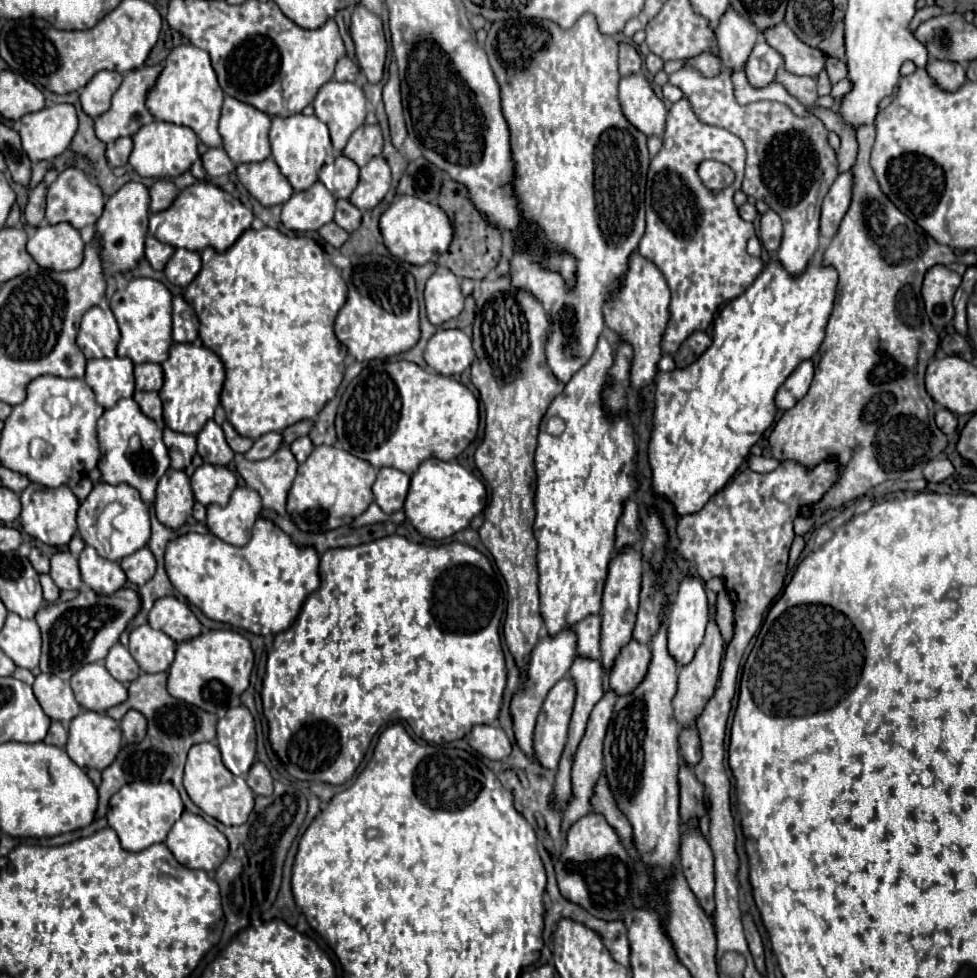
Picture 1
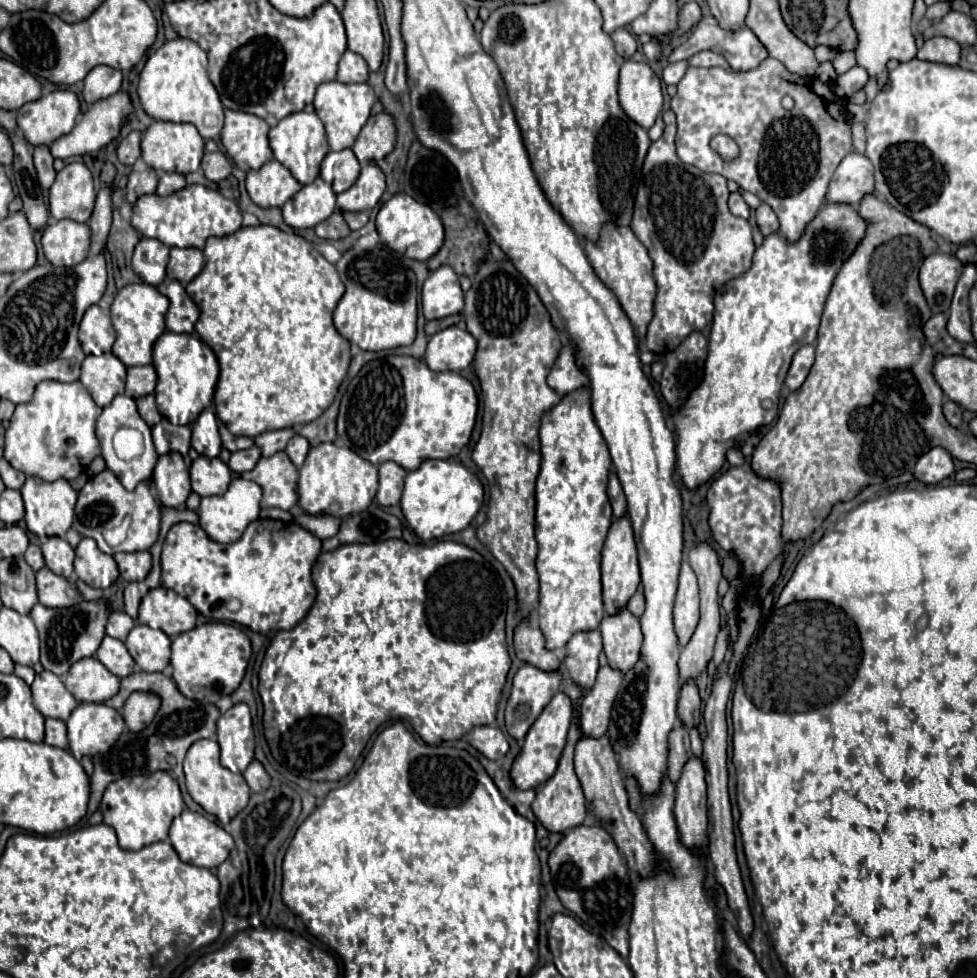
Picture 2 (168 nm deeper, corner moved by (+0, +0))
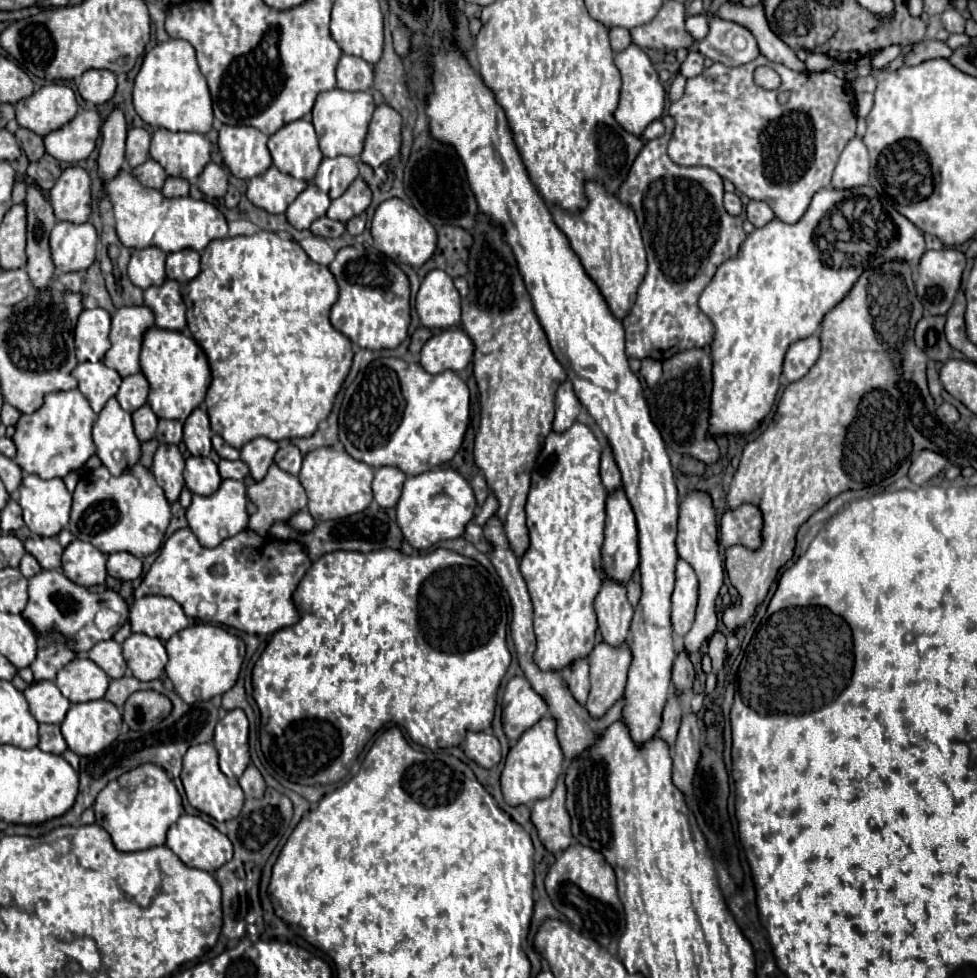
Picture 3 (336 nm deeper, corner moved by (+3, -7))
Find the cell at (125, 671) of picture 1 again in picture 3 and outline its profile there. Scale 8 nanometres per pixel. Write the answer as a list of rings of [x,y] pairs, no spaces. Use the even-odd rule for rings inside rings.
[[[114,639],[100,641],[88,651],[88,659],[92,659],[110,679],[120,679],[126,673],[126,661],[122,657],[122,645]]]

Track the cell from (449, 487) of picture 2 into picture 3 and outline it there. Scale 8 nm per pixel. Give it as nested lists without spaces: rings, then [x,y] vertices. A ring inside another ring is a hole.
[[[432,469],[406,479],[402,497],[396,505],[396,519],[406,541],[414,549],[428,549],[438,541],[460,537],[466,525],[472,521],[474,509],[476,509],[476,499],[472,487],[458,471]]]

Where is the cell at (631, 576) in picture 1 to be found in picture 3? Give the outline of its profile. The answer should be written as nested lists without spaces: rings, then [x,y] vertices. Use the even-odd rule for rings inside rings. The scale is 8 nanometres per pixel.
[[[614,491],[606,499],[606,529],[604,529],[604,545],[602,545],[602,567],[608,579],[626,585],[638,567],[638,529],[634,511],[624,495],[624,491]]]

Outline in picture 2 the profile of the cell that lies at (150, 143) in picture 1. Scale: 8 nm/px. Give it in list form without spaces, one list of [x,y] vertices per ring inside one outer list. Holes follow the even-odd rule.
[[[153,122],[141,140],[141,152],[143,152],[141,156],[147,162],[147,166],[165,172],[179,172],[179,174],[195,172],[201,164],[203,150],[205,150],[205,142],[193,124]]]

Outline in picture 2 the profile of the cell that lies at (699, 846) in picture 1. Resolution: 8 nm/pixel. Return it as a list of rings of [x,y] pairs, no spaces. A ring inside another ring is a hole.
[[[691,756],[677,782],[675,818],[681,842],[687,848],[701,846],[707,856],[707,796],[703,760]]]

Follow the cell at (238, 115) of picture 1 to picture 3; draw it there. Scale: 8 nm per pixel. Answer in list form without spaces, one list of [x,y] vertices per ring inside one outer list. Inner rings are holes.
[[[222,125],[218,131],[218,149],[224,165],[238,179],[252,179],[272,165],[266,147],[268,135],[248,125]]]

